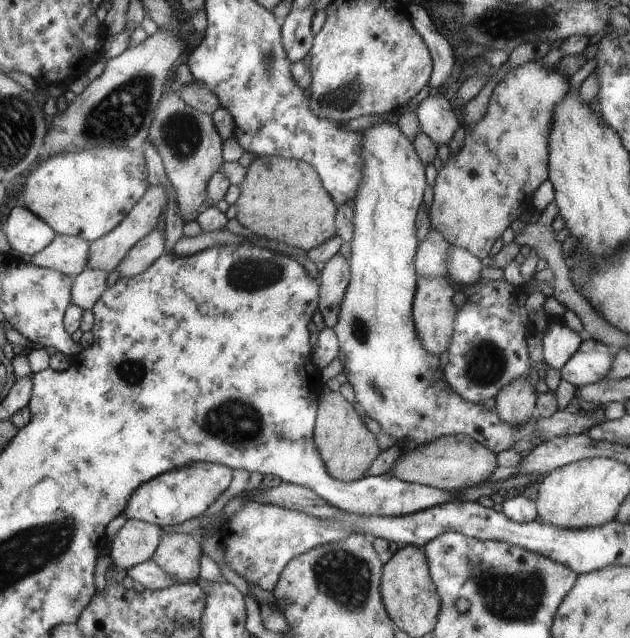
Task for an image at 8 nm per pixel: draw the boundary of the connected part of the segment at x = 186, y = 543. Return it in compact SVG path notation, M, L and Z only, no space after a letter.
M164 532L159 547L151 557L179 583L197 581L203 547L186 532Z

